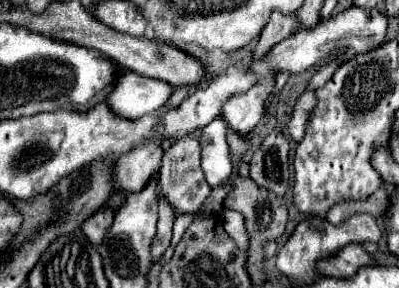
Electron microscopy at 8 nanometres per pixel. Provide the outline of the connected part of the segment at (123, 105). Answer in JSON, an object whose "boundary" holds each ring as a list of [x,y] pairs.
{"boundary":[[[121,69],[115,79],[115,89],[107,95],[105,103],[111,107],[113,115],[135,121],[163,107],[169,95],[171,87],[165,81]]]}

